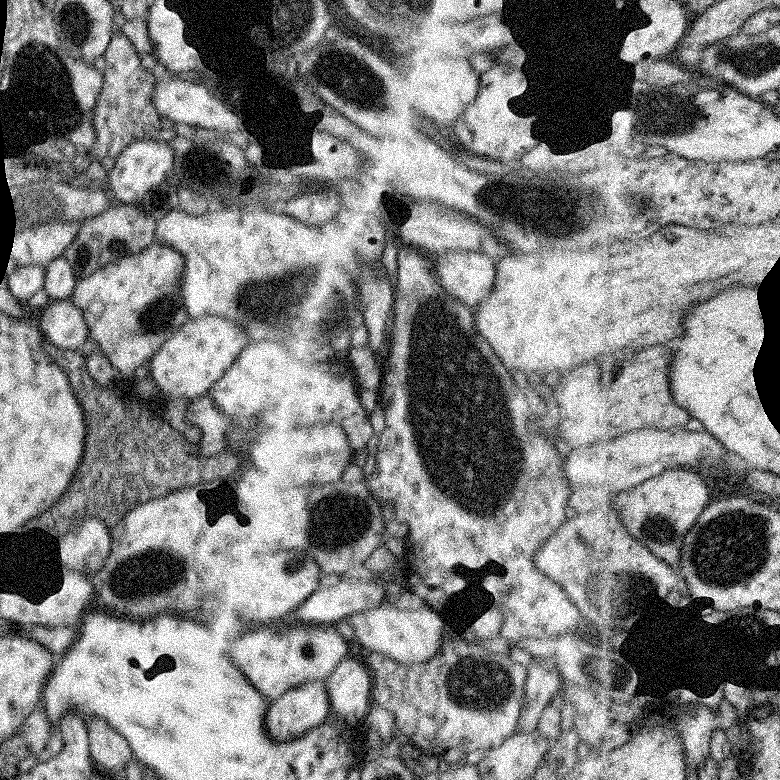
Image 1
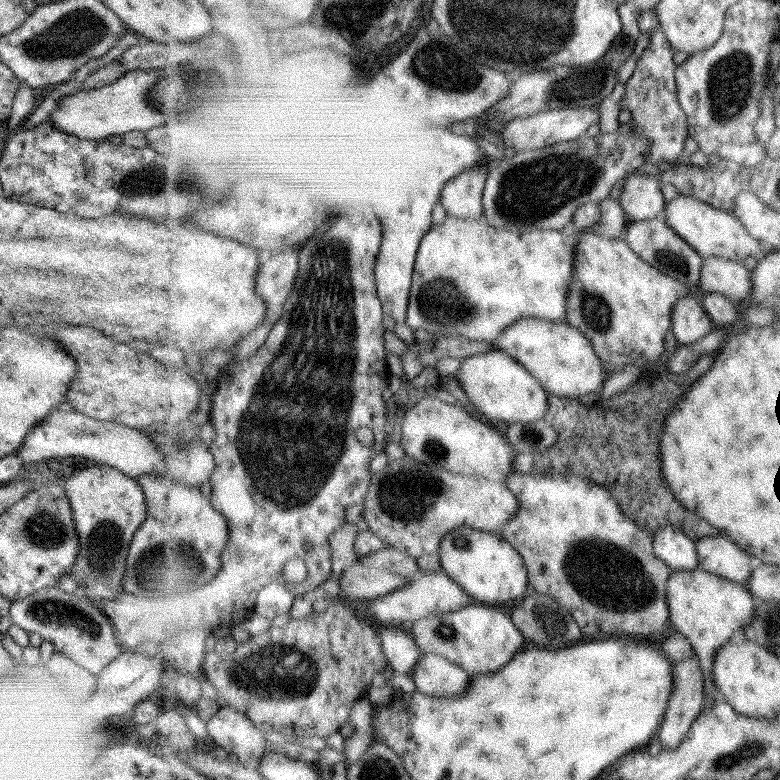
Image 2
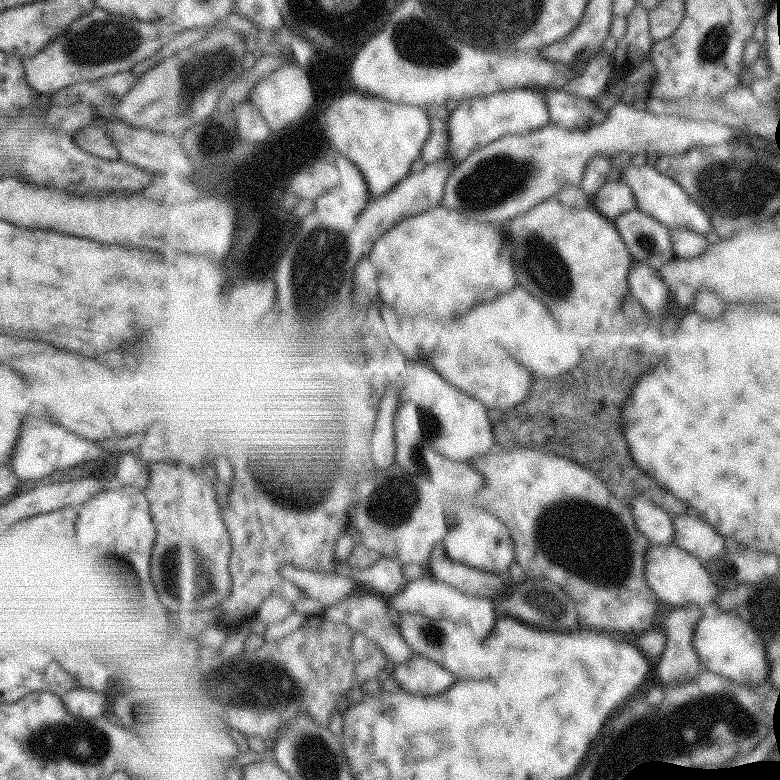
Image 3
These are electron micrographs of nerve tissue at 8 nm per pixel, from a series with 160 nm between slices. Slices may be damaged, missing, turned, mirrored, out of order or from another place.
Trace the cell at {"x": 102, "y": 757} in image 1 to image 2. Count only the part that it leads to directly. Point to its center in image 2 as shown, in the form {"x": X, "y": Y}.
{"x": 687, "y": 703}

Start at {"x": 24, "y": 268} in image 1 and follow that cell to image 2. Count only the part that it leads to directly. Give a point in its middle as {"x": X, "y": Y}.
{"x": 719, "y": 276}

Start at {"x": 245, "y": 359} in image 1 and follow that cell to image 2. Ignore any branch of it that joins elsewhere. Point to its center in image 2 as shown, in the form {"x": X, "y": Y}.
{"x": 498, "y": 385}

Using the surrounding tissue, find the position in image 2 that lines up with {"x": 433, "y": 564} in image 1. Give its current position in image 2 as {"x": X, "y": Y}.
{"x": 342, "y": 553}

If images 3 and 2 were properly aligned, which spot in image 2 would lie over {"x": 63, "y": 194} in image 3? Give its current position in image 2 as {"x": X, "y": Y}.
{"x": 65, "y": 177}

